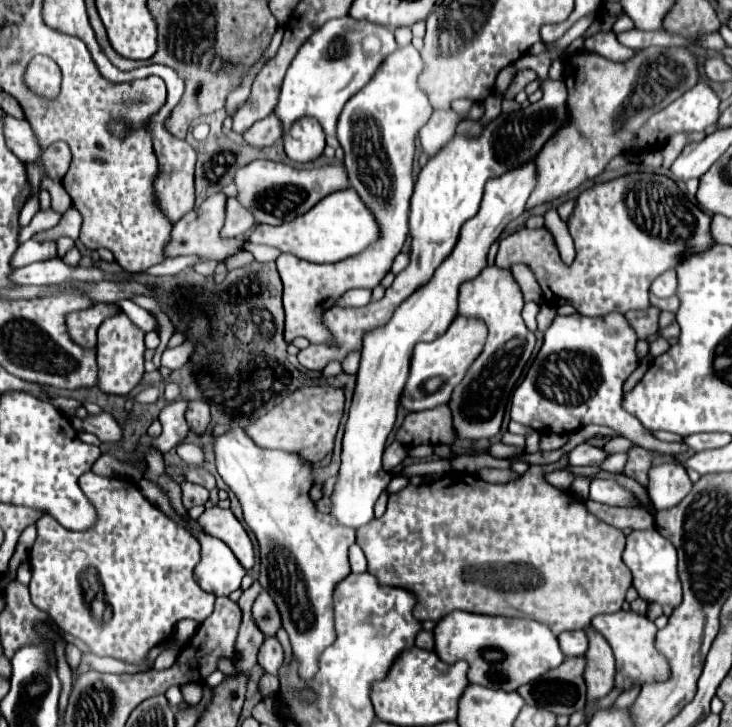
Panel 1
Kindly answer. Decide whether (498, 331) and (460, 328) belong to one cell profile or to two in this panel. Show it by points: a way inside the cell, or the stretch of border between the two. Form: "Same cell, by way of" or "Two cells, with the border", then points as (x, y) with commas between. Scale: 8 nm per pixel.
Two cells, with the border (477, 357), (485, 346), (486, 336), (488, 335), (486, 325), (479, 321), (479, 319), (462, 318), (462, 315), (458, 314)

